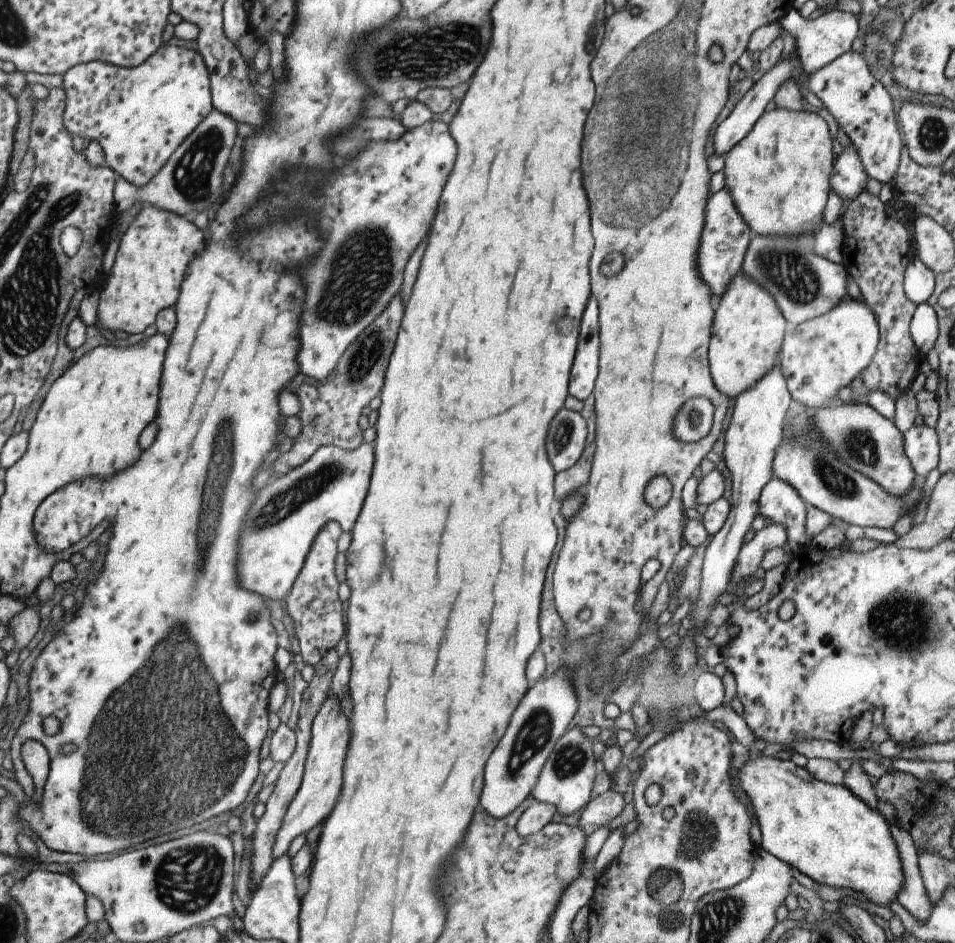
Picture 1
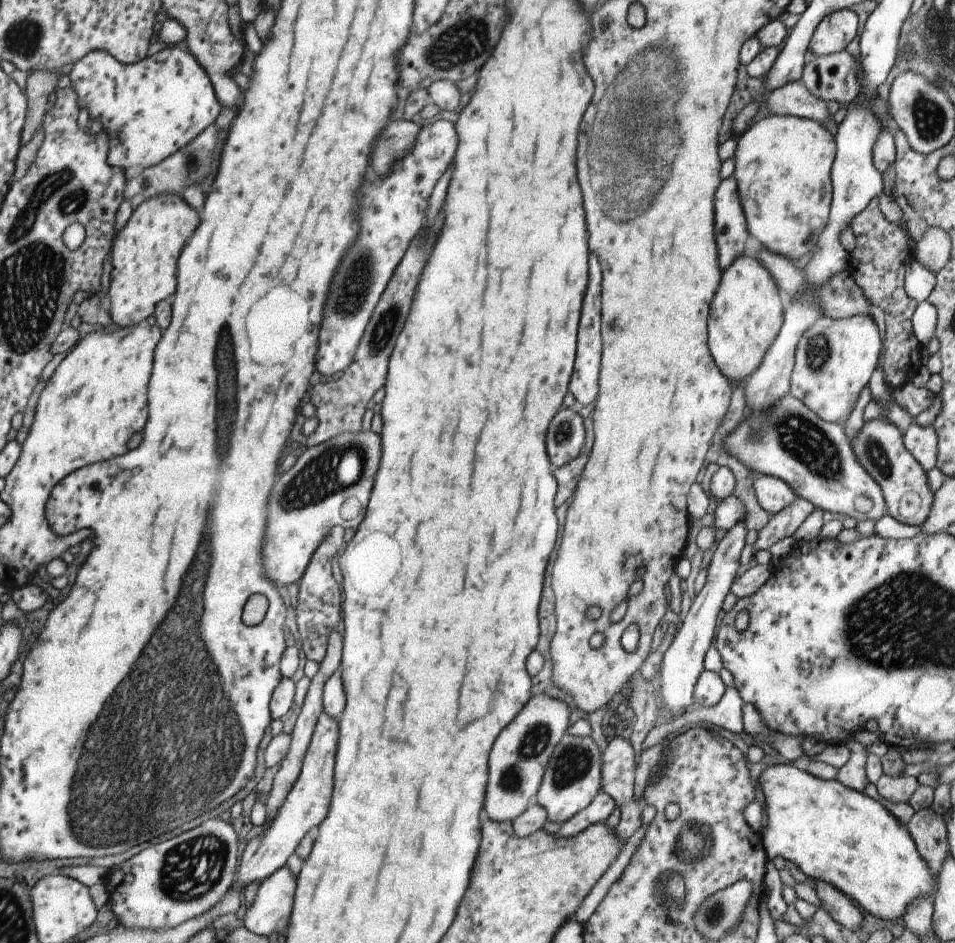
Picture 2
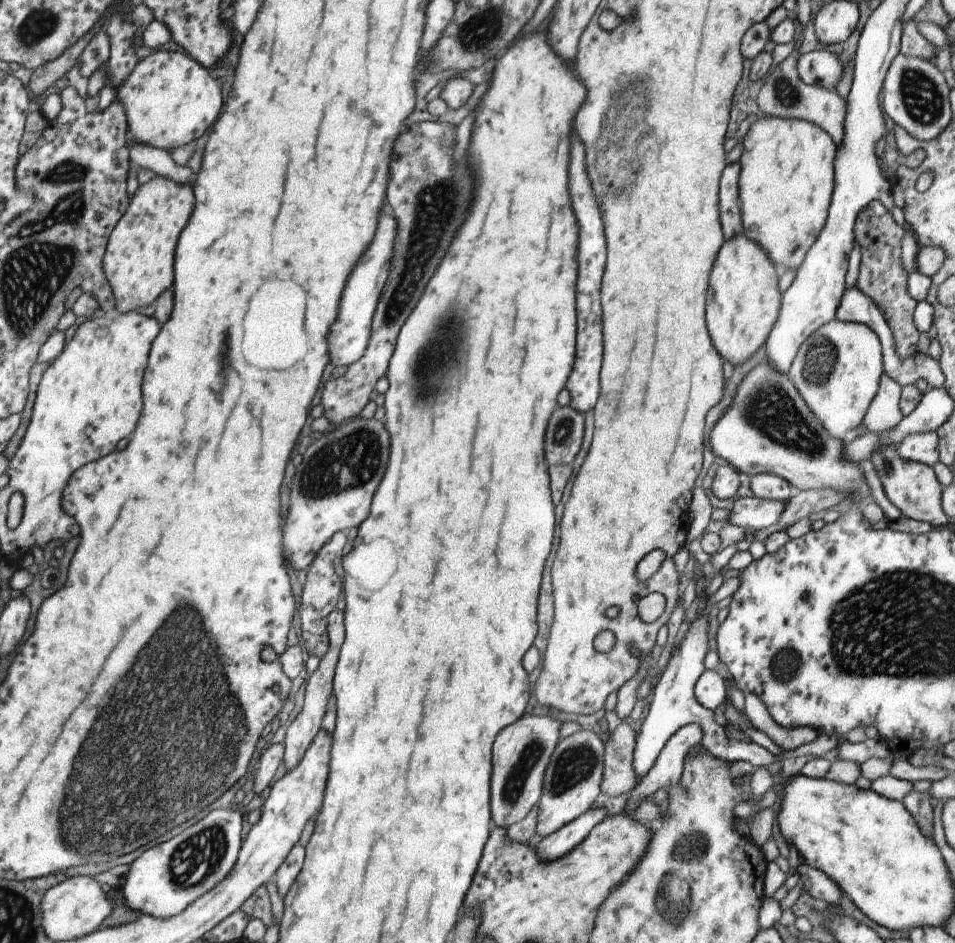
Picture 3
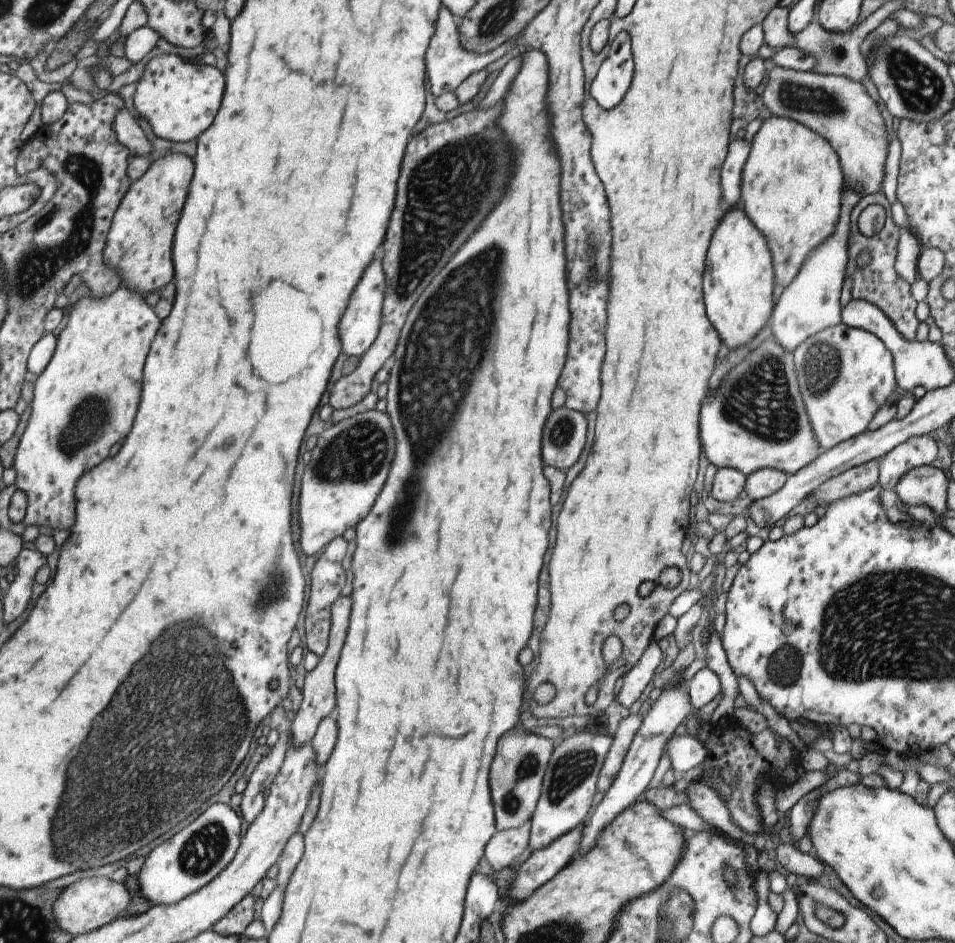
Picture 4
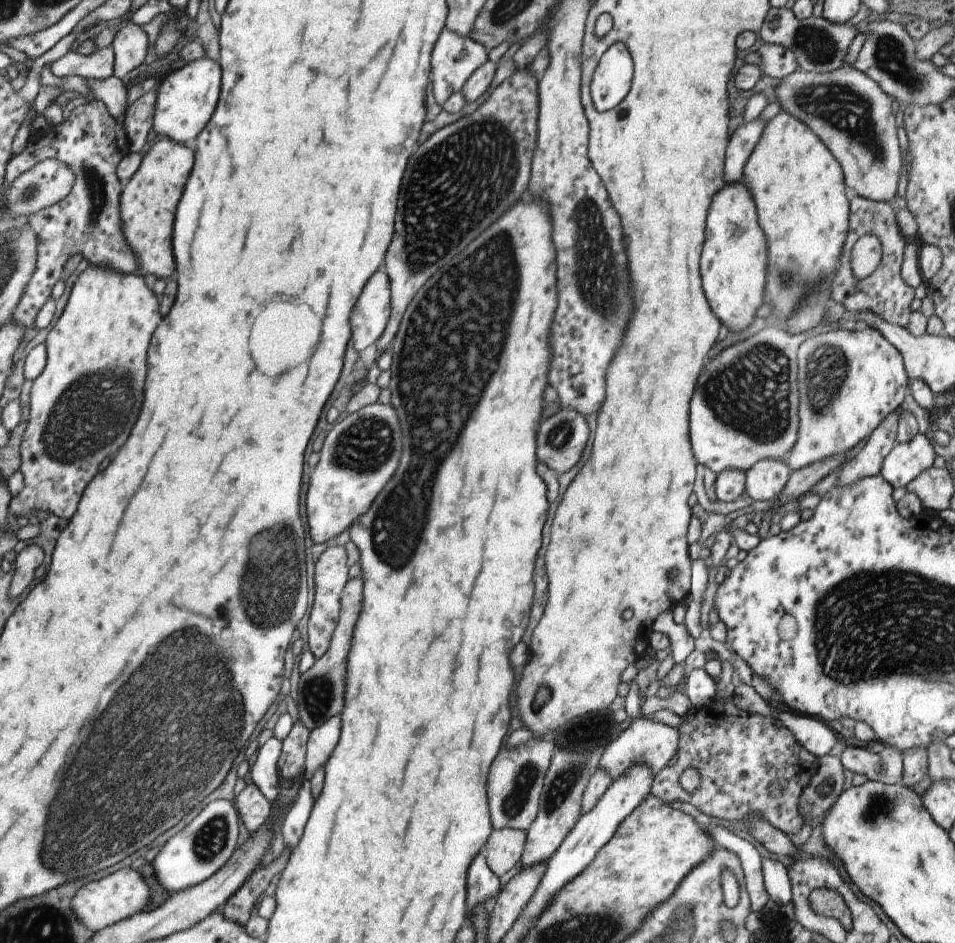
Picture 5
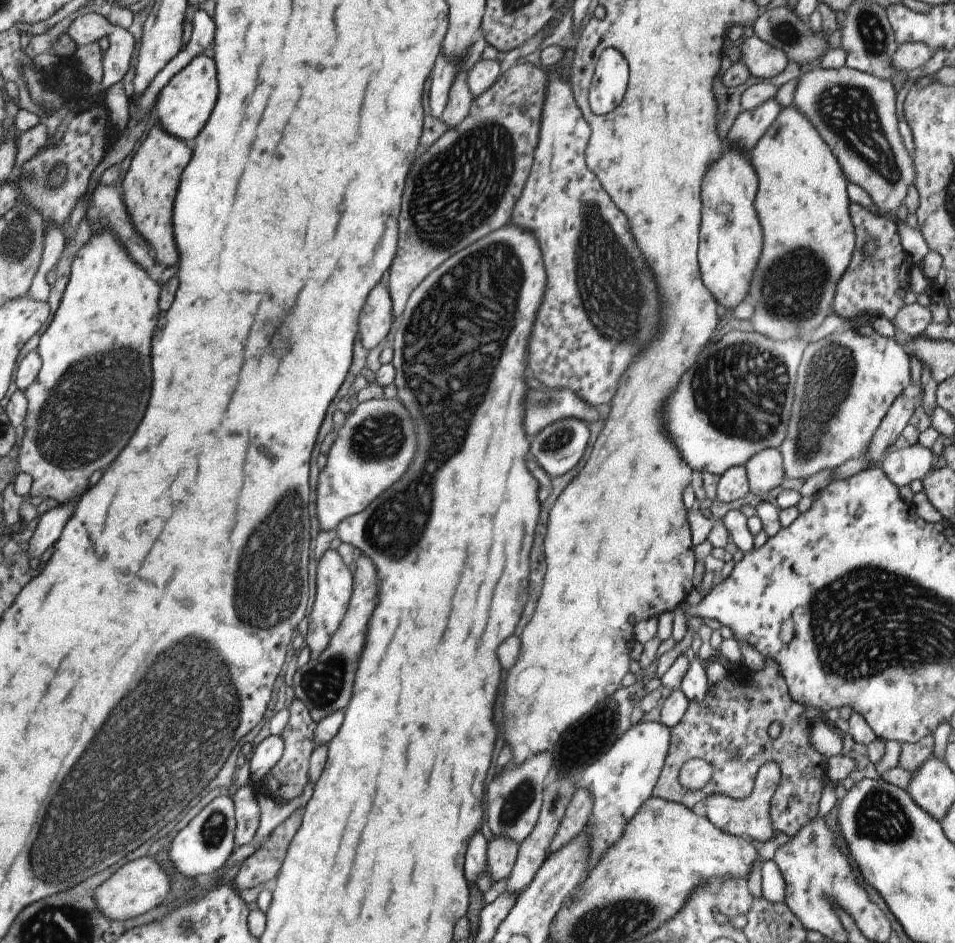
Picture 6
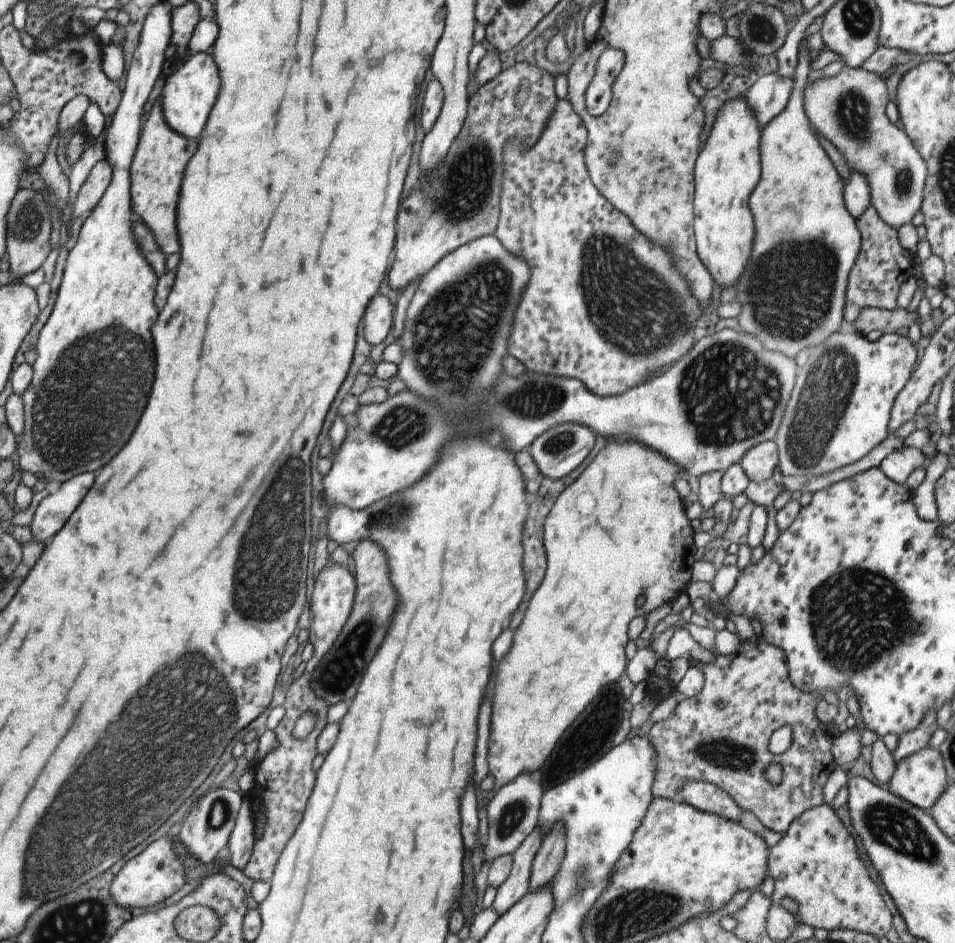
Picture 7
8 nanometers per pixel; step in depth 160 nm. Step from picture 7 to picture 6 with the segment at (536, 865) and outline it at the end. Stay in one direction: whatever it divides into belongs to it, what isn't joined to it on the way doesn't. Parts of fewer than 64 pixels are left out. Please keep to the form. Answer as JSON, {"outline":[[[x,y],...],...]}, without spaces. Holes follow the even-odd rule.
{"outline":[[[583,788],[576,790],[571,796],[571,801],[565,808],[565,812],[563,812],[563,818],[561,818],[553,838],[551,838],[551,844],[545,852],[545,856],[553,856],[555,850],[559,852],[561,846],[565,846],[567,842],[573,842],[573,838],[584,828],[587,816],[591,812],[591,806],[593,806],[591,794]]]}

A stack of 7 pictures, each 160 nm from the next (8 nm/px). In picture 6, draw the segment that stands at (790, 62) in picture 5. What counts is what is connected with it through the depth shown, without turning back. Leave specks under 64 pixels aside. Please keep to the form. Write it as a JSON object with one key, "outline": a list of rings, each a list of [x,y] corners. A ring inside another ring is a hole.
{"outline":[[[754,35],[745,38],[736,44],[741,51],[741,64],[745,66],[750,75],[759,78],[771,78],[783,72],[788,66],[785,54],[777,48],[762,42]]]}

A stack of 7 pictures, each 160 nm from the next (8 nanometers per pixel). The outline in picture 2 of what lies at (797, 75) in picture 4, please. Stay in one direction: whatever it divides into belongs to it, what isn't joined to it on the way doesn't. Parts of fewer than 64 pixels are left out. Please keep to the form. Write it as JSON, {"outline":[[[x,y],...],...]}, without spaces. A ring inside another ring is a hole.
{"outline":[[[800,81],[772,90],[767,96],[766,104],[770,114],[793,115],[821,124],[828,112],[825,101],[813,96]]]}

